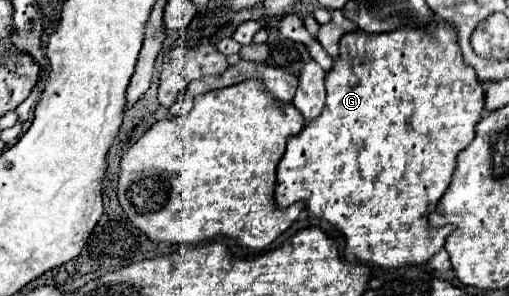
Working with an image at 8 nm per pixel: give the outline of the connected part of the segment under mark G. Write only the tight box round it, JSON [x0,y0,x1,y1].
[275,19,485,271]

